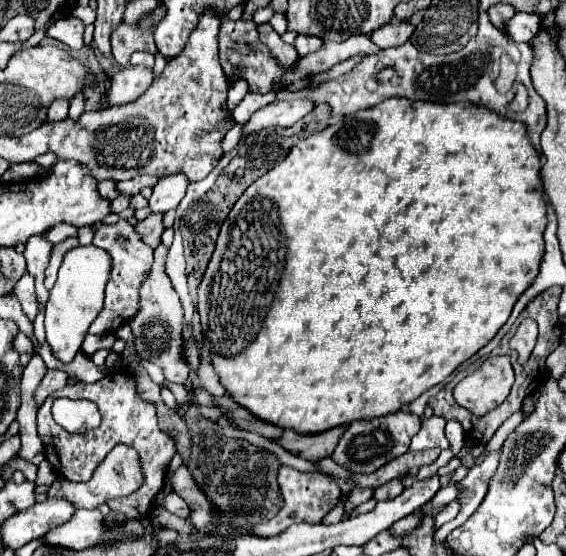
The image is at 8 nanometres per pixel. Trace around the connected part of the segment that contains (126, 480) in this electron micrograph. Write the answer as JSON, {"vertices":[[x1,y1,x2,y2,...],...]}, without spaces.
{"vertices":[[115,446,87,482,70,482,59,477,49,488,48,498,65,498,75,502,75,508,99,508,115,496,126,496,138,490,144,482,138,453,128,446]]}

